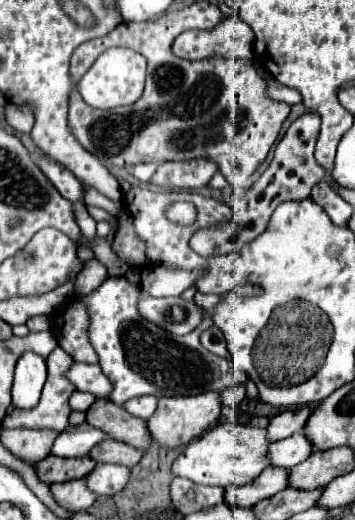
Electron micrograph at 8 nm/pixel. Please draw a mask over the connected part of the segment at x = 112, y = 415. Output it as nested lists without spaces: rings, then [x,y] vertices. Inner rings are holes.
[[[98,398],[86,412],[86,422],[92,426],[100,426],[112,434],[112,438],[128,442],[140,450],[148,450],[154,442],[148,430],[146,420],[132,416],[120,406],[112,406],[112,402]]]

